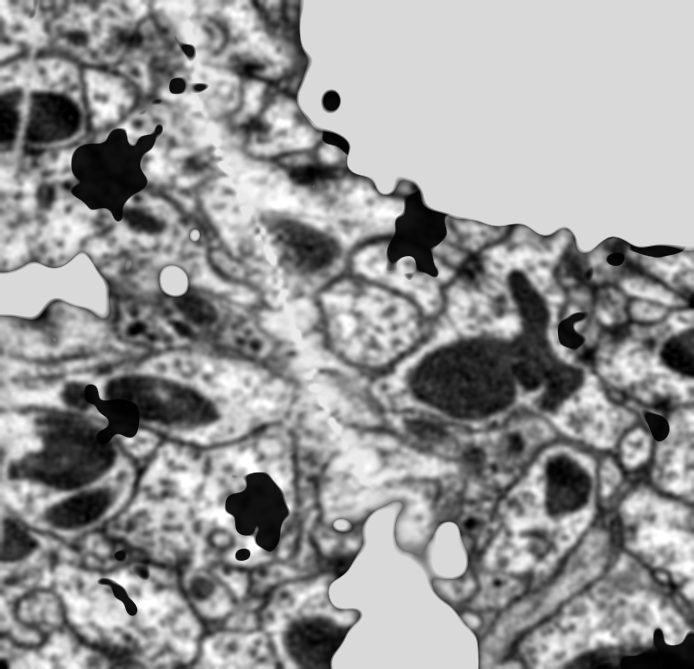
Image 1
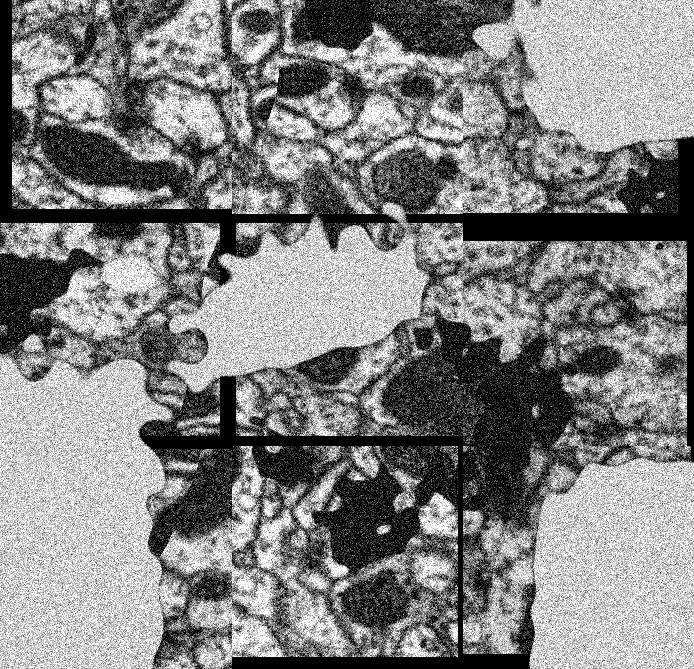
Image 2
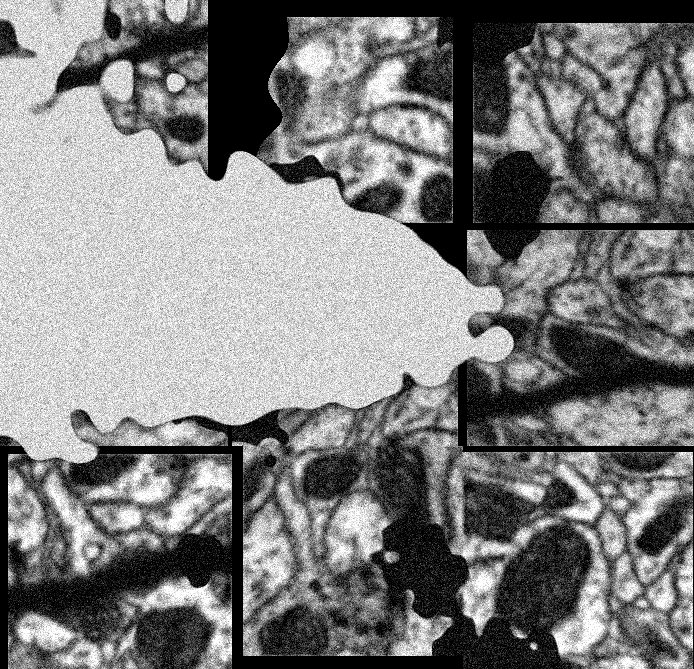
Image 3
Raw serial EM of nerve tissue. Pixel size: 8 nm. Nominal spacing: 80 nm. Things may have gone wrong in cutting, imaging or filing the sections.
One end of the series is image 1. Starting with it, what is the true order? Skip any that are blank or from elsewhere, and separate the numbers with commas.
1, 2, 3

